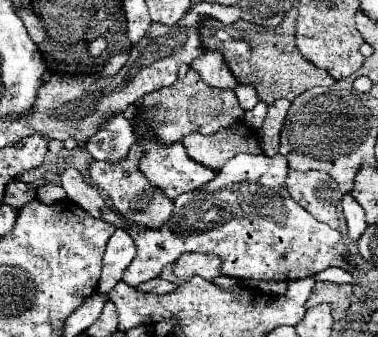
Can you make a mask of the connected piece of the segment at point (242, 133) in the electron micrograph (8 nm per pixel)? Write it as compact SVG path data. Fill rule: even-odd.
M235 122L216 135L202 135L194 131L186 135L182 143L192 159L210 169L220 169L238 153L262 153L256 131L243 122Z

